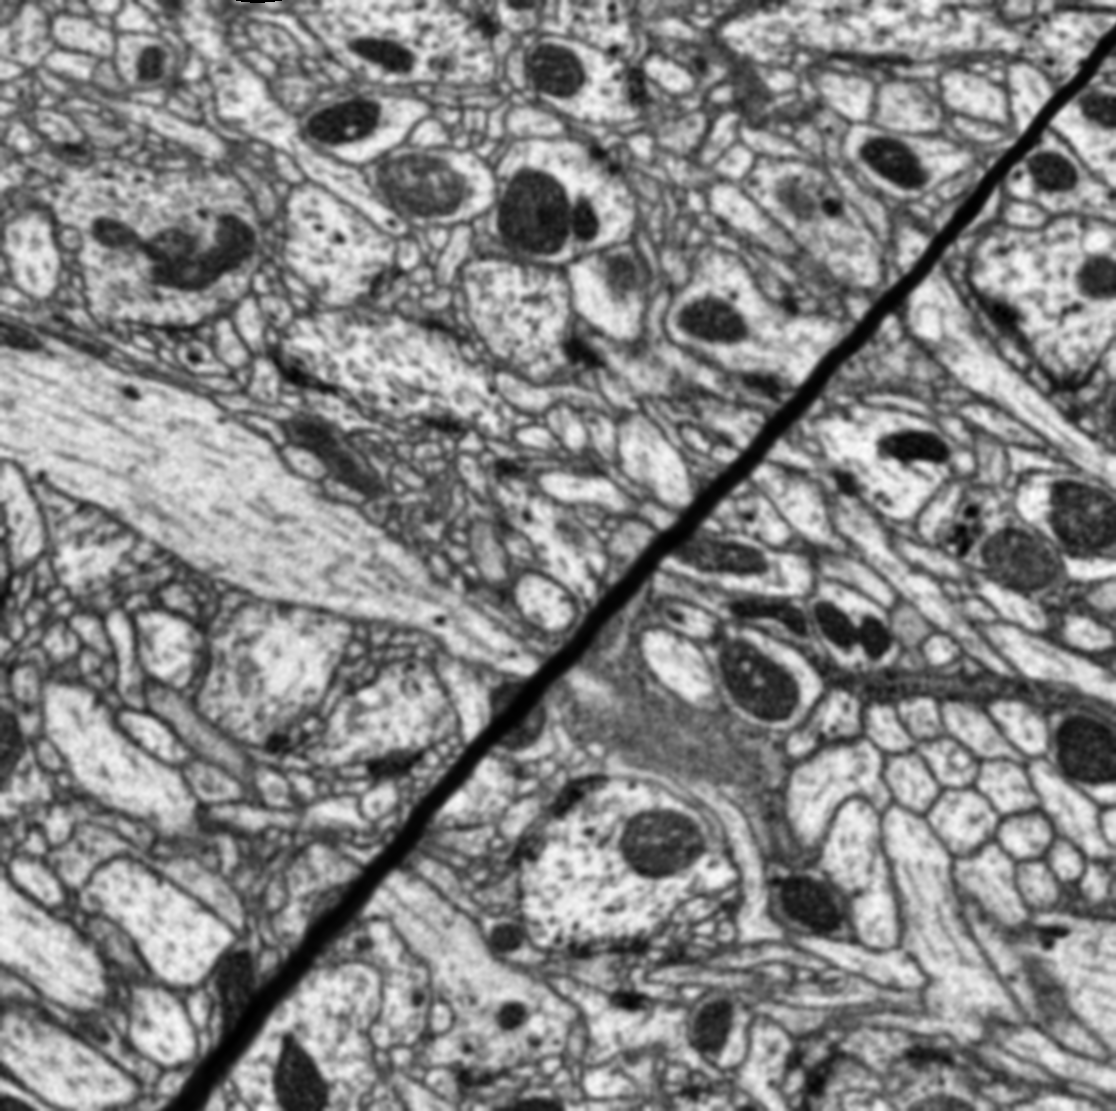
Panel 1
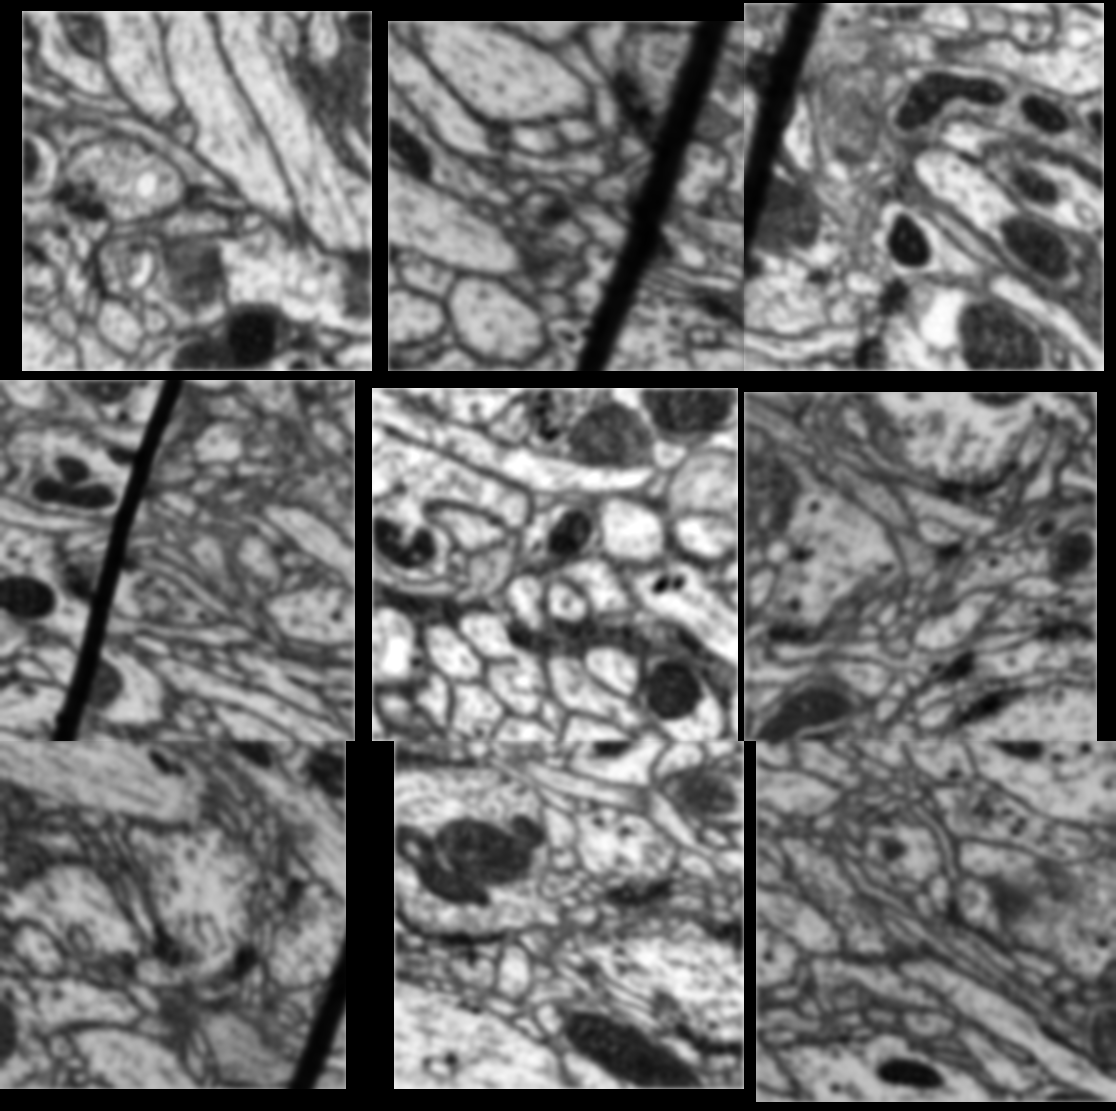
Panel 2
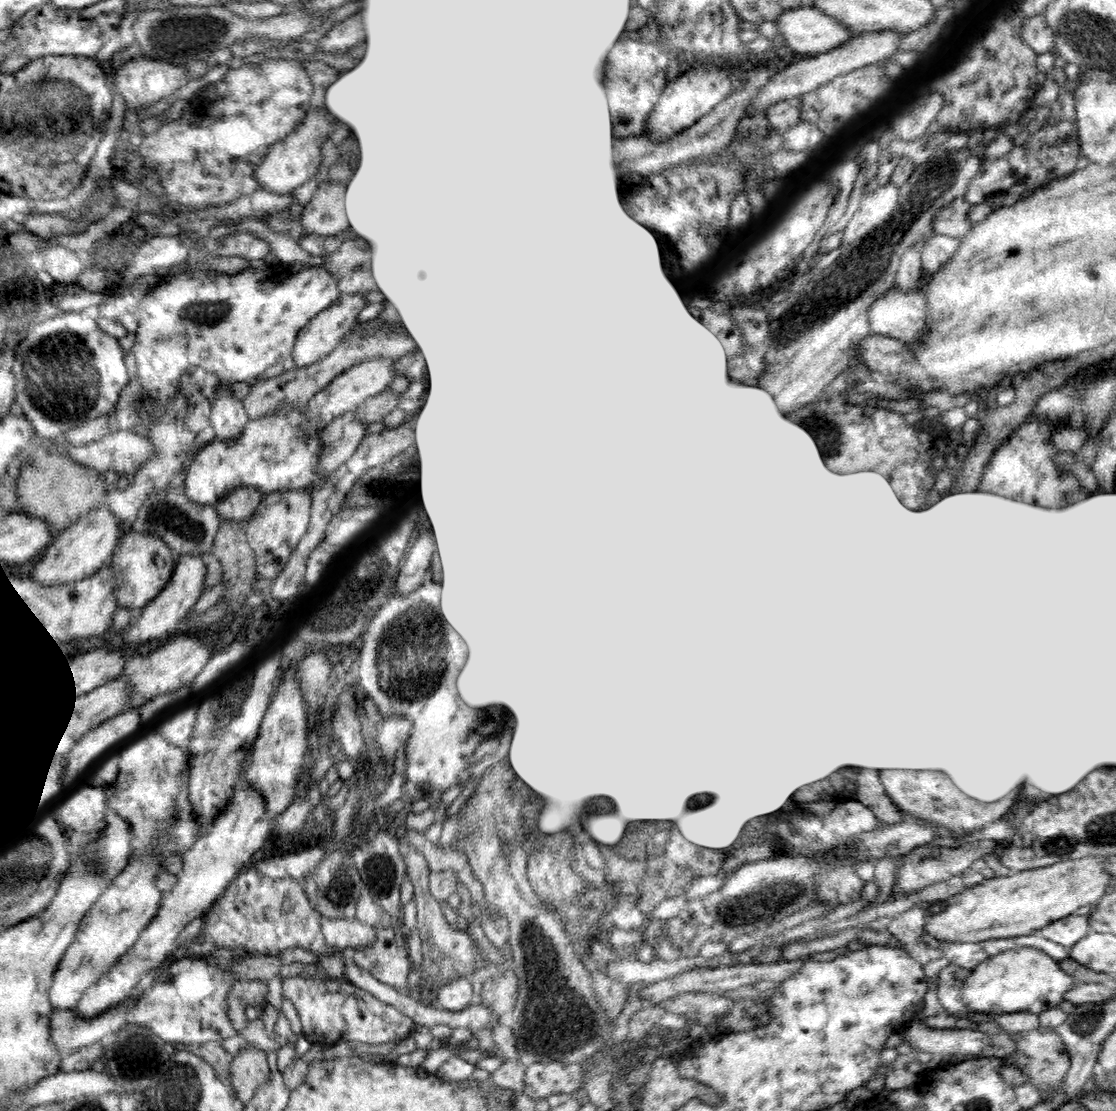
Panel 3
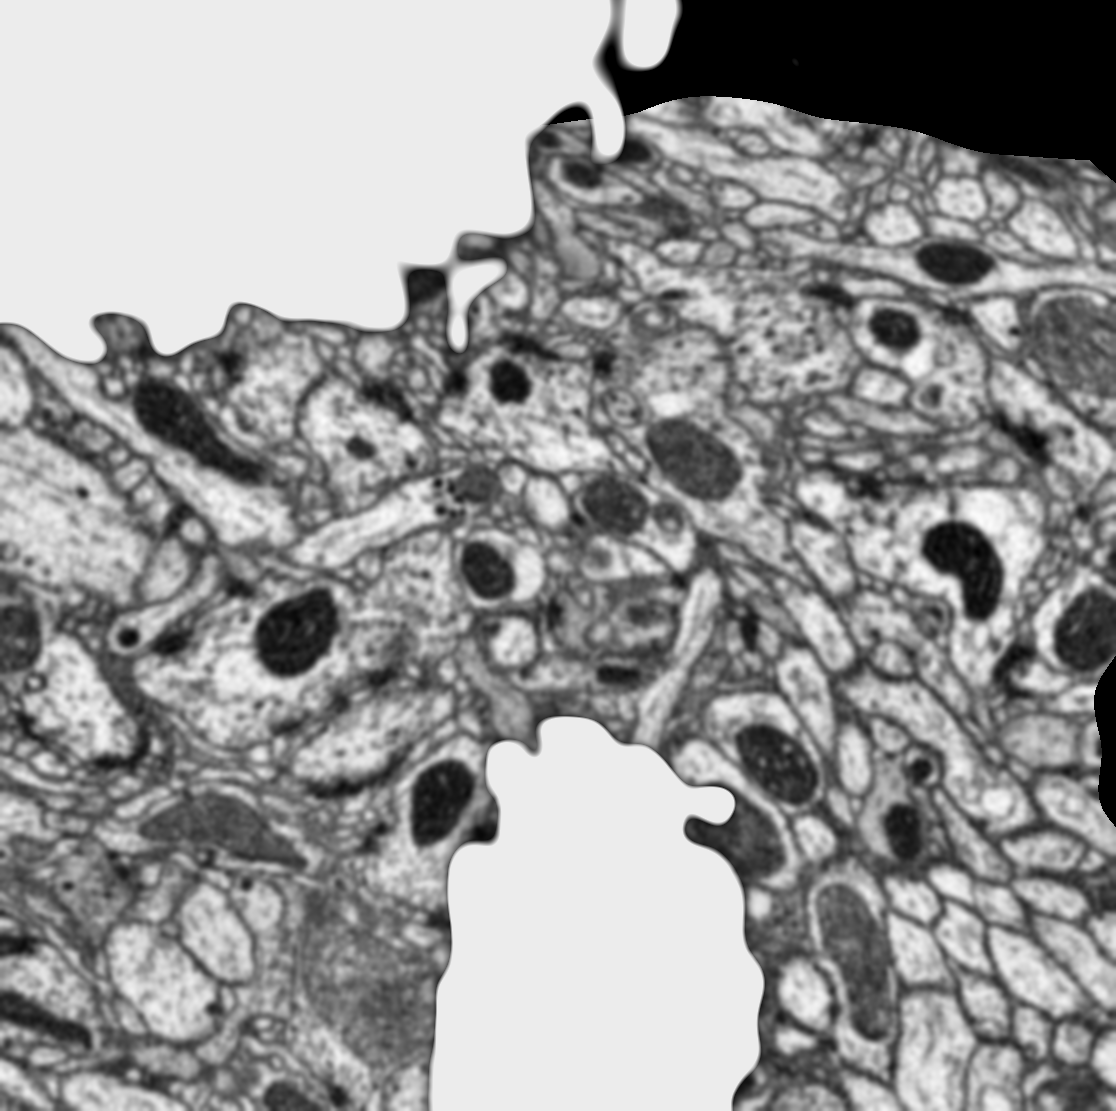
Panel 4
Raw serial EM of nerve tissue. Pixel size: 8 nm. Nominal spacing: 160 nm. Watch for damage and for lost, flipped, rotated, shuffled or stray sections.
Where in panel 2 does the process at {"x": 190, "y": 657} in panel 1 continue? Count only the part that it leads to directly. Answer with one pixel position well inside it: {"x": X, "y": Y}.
{"x": 88, "y": 899}

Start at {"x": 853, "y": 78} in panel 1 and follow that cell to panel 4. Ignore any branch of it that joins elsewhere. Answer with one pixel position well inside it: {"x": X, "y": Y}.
{"x": 892, "y": 224}

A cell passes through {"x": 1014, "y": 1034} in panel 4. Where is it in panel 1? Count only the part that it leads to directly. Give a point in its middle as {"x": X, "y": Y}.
{"x": 1066, "y": 862}

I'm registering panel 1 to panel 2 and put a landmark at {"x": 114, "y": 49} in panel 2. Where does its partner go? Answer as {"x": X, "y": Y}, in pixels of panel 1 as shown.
{"x": 837, "y": 913}

